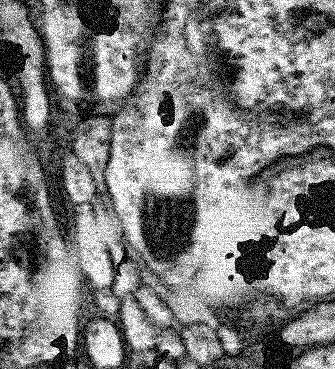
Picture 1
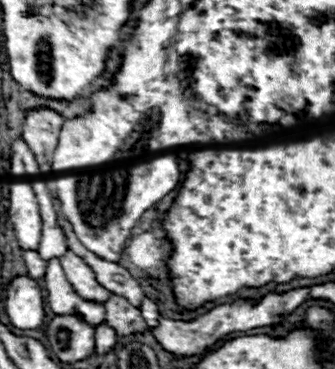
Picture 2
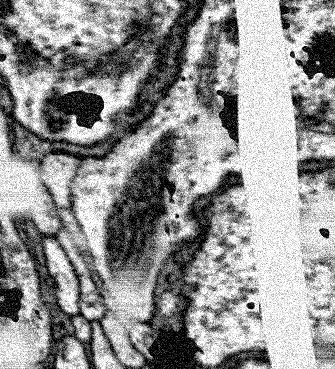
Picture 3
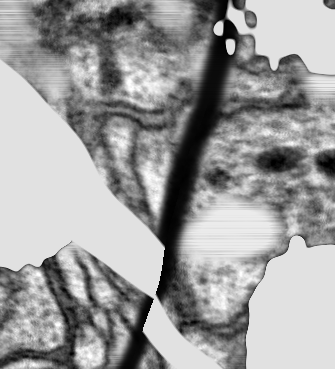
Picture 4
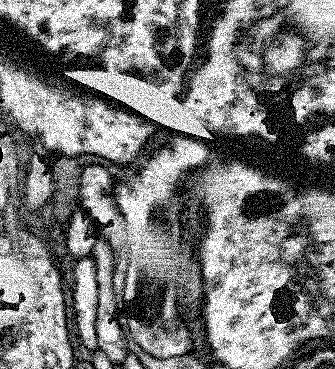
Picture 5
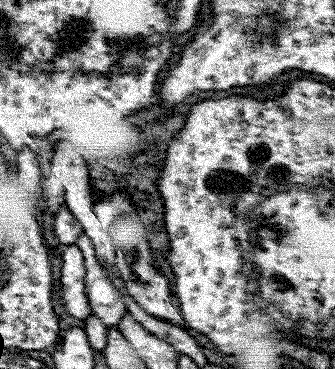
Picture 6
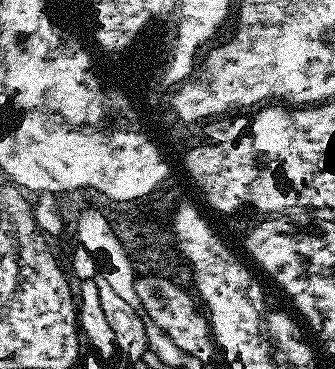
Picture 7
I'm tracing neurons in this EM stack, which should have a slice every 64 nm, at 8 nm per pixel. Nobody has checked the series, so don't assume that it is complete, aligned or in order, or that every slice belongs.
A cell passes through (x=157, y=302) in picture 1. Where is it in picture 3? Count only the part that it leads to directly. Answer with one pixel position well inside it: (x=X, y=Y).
(x=116, y=333)

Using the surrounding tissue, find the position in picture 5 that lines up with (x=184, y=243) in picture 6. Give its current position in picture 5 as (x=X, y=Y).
(x=211, y=286)

